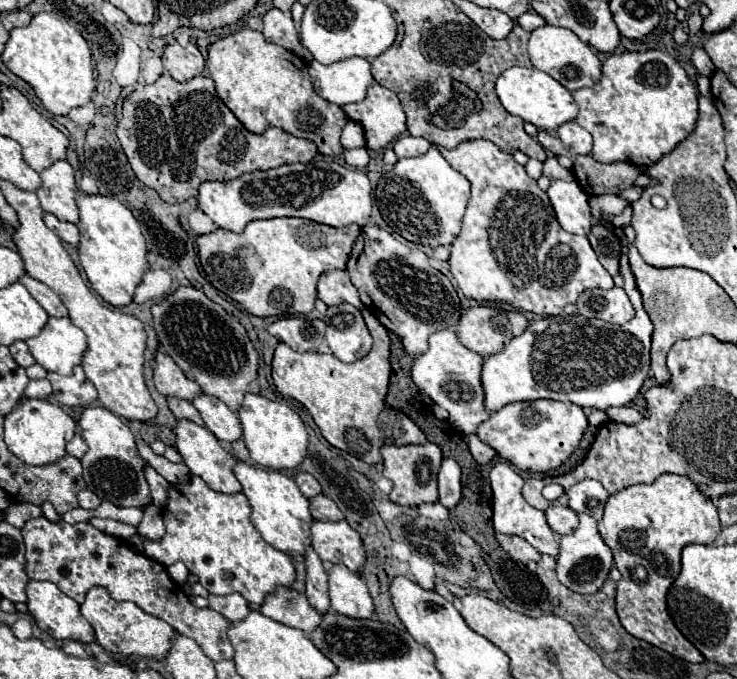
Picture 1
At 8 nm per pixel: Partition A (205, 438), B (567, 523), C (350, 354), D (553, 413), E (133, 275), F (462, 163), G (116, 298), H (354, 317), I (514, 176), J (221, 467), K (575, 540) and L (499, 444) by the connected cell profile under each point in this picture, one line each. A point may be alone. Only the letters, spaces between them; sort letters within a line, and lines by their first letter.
A J
B
C H
D L
E G
F I
K

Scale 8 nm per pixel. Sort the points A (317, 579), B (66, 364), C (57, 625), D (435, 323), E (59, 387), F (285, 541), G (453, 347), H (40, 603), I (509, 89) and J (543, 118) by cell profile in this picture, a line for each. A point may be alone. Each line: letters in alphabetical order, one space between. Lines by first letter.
A
B
C H
D
E
F
G
I J

